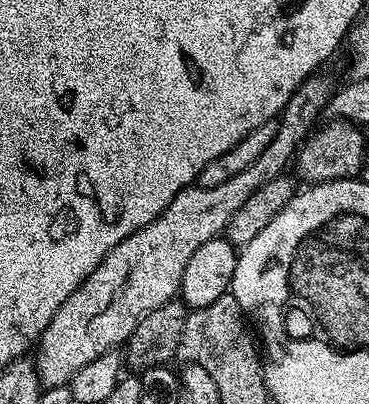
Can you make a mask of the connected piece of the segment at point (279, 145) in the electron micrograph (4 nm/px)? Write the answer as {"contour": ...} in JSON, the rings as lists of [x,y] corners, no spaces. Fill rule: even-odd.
{"contour":[[[309,78],[304,81],[303,86],[297,90],[296,93],[290,98],[290,102],[282,115],[279,117],[280,129],[278,134],[274,134],[274,142],[270,142],[270,146],[266,146],[266,151],[258,157],[258,162],[254,162],[254,166],[250,166],[246,170],[241,170],[240,173],[234,174],[234,178],[229,178],[227,182],[222,182],[218,186],[210,186],[209,188],[202,188],[199,186],[189,186],[184,188],[176,195],[170,202],[170,206],[166,206],[166,210],[154,222],[150,222],[146,227],[139,228],[134,234],[130,234],[122,242],[118,242],[118,246],[114,246],[114,250],[110,250],[102,258],[100,265],[88,275],[88,280],[80,284],[78,290],[74,290],[74,294],[70,294],[70,298],[66,298],[66,302],[62,302],[62,306],[58,306],[58,314],[54,314],[54,318],[50,318],[50,322],[46,326],[46,330],[38,343],[35,345],[34,363],[36,365],[36,373],[40,375],[40,382],[44,388],[62,388],[67,385],[68,381],[74,378],[74,374],[78,374],[78,370],[82,370],[82,366],[86,366],[86,362],[94,362],[94,358],[98,358],[102,354],[106,354],[112,348],[120,348],[129,338],[134,330],[134,326],[138,326],[138,322],[142,322],[142,318],[146,314],[150,314],[150,310],[158,310],[158,306],[162,306],[168,300],[177,299],[180,291],[180,283],[182,282],[182,274],[186,274],[186,262],[190,262],[190,257],[194,255],[194,250],[198,250],[198,246],[202,246],[202,242],[210,242],[215,236],[221,235],[227,229],[230,218],[234,218],[234,210],[239,210],[241,206],[248,201],[254,194],[258,194],[258,190],[262,190],[262,186],[266,186],[266,182],[274,182],[274,178],[285,175],[286,169],[284,168],[293,163],[294,157],[301,144],[308,139],[310,133],[313,131],[316,119],[321,119],[324,107],[328,104],[334,91],[334,84],[328,80],[316,80],[320,78]]]}

